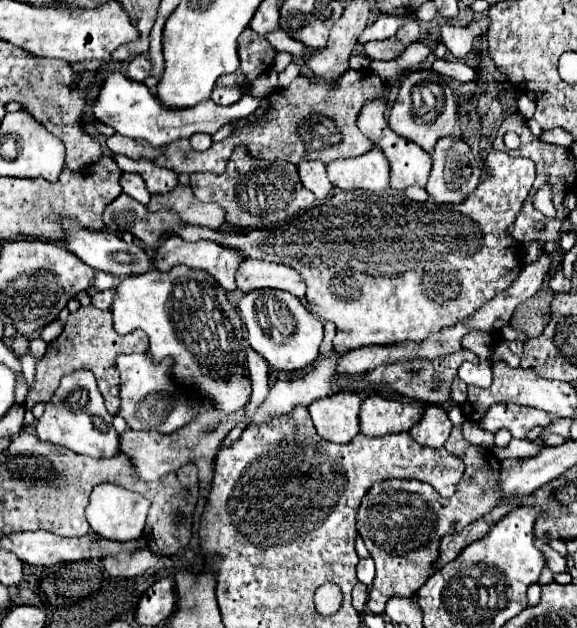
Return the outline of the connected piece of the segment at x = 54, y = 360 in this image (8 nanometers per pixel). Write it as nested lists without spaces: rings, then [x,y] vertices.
[[[93,305],[81,307],[79,311],[69,315],[69,321],[65,323],[63,333],[47,345],[47,353],[37,361],[37,373],[35,381],[29,387],[29,395],[25,399],[25,409],[33,409],[35,403],[49,403],[51,395],[59,387],[59,379],[75,369],[91,367],[97,379],[97,387],[105,399],[105,407],[111,415],[119,411],[119,371],[117,371],[117,355],[121,353],[147,353],[149,351],[149,339],[145,333],[135,331],[131,335],[119,335],[113,329],[111,311],[95,309]]]

